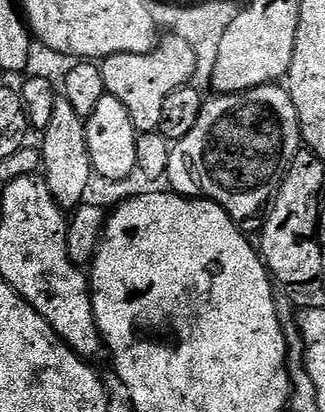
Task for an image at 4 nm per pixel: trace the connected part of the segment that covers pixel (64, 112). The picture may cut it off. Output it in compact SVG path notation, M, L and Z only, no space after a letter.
M59 96L56 100L56 108L52 111L52 121L48 128L41 131L42 155L41 173L44 175L48 188L61 206L63 211L70 212L83 205L86 189L90 186L92 171L90 169L90 157L88 156L88 140L86 139L86 123L83 118L76 116L72 104Z

